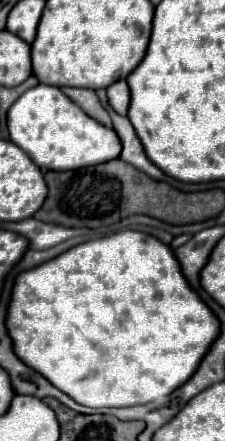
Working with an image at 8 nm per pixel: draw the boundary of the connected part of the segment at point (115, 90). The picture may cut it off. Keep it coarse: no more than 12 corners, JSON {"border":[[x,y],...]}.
{"border":[[127,82],[111,84],[107,88],[109,102],[115,112],[127,116],[129,86]]}

